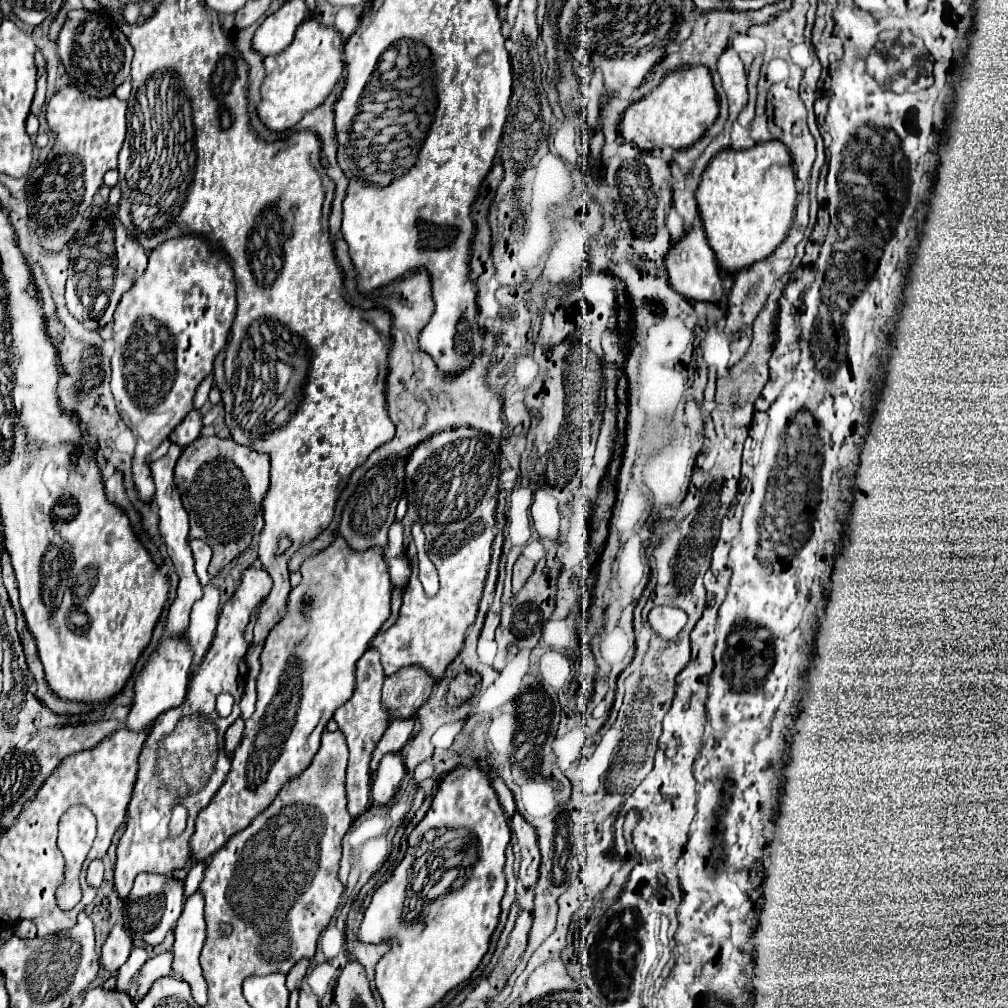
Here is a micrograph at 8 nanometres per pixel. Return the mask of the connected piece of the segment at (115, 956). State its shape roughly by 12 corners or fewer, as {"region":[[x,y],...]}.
{"region":[[118,924],[102,946],[100,962],[116,972],[128,960],[132,938]]}

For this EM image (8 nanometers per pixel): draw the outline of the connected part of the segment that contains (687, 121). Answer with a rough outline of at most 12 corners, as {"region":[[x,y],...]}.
{"region":[[704,66],[668,72],[624,112],[640,150],[680,150],[716,122]]}

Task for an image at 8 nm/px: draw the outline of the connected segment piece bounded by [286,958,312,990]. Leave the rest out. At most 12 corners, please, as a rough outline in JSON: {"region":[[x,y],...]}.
{"region":[[308,958],[296,962],[288,972],[286,980],[288,990],[296,988],[296,982],[308,974],[310,962]]}

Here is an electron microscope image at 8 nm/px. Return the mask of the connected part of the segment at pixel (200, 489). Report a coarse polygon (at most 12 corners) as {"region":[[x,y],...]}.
{"region":[[200,436],[176,462],[216,576],[264,526],[268,454]]}

